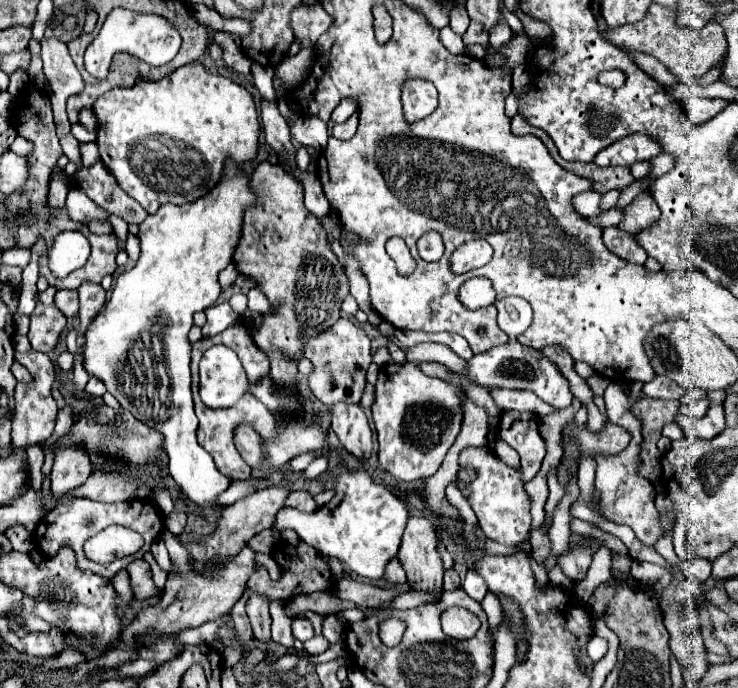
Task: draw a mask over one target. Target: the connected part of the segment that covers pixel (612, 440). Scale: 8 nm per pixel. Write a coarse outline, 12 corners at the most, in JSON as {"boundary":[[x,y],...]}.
{"boundary":[[570,420],[562,448],[574,442],[584,456],[620,454],[630,432],[606,420],[600,432]]}

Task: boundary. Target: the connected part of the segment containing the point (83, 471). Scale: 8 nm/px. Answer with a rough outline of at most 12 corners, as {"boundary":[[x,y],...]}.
{"boundary":[[60,448],[50,474],[54,496],[84,484],[92,472],[80,448]]}

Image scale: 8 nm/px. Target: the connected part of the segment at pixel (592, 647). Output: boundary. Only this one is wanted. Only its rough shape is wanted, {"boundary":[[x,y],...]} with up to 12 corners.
{"boundary":[[594,636],[588,644],[588,656],[598,662],[608,652],[608,640]]}

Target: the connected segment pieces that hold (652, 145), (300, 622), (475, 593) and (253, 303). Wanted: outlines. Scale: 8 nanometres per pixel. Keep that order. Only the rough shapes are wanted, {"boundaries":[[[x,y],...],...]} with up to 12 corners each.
{"boundaries":[[[634,132],[594,158],[594,164],[632,166],[664,148]],[[308,618],[292,622],[294,638],[306,642],[314,636],[314,626]],[[468,570],[462,588],[478,602],[488,592],[484,580]],[[258,288],[248,292],[248,308],[264,314],[272,310]]]}

